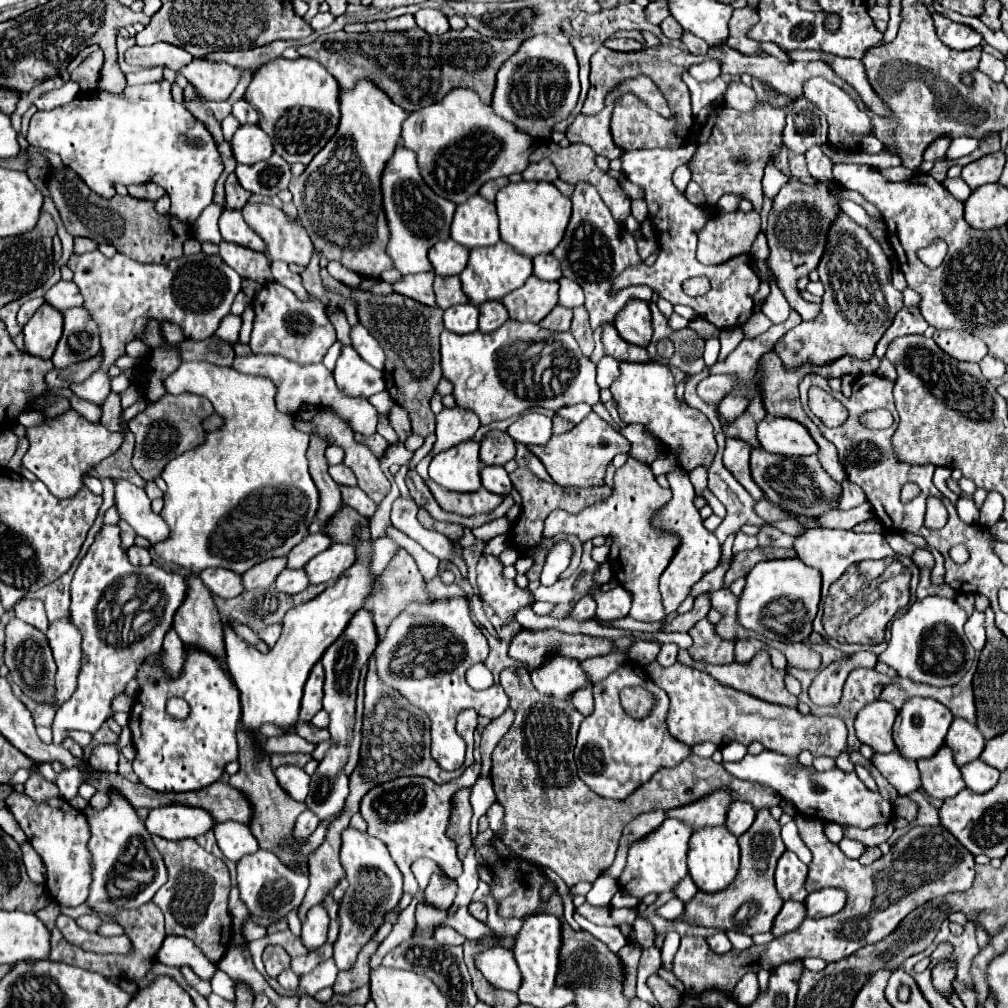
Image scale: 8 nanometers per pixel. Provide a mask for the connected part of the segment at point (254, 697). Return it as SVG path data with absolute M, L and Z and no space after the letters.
M367 526L355 528L355 564L345 570L339 580L321 592L321 596L313 598L309 604L299 604L297 608L291 608L285 614L285 626L281 632L281 638L277 640L275 648L271 648L269 654L259 654L253 646L243 642L233 624L223 618L223 636L225 636L225 650L227 650L227 668L233 676L233 682L241 694L241 706L243 706L243 728L255 730L261 728L265 722L273 722L277 726L289 726L297 722L299 708L301 708L301 692L309 678L311 668L315 662L321 660L323 652L343 634L343 630L349 626L355 612L363 608L363 602L371 596L377 574L369 570L371 564L371 532Z

